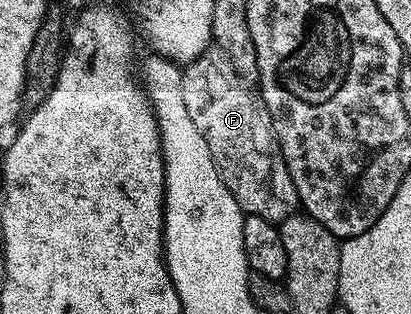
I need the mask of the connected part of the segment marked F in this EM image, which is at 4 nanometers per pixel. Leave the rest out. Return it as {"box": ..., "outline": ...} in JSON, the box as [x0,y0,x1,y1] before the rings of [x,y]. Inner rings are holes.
{"box":[182,48,299,223],"outline":[[[210,48],[182,69],[183,100],[187,104],[187,113],[191,120],[203,132],[203,140],[207,140],[207,148],[211,148],[211,156],[217,165],[223,184],[235,196],[239,208],[246,214],[263,216],[263,220],[280,223],[292,214],[298,213],[299,203],[295,184],[287,172],[287,164],[281,155],[277,138],[273,135],[273,121],[269,115],[267,104],[260,93],[253,90],[247,79],[231,64],[231,60],[222,50]]]}

